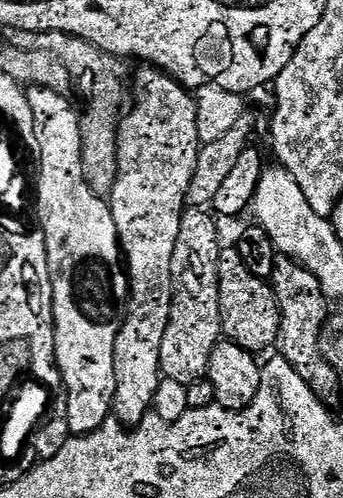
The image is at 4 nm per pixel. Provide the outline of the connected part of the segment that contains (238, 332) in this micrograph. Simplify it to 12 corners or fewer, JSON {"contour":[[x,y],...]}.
{"contour":[[236,255],[220,258],[223,336],[273,348],[280,308],[271,284]]}

